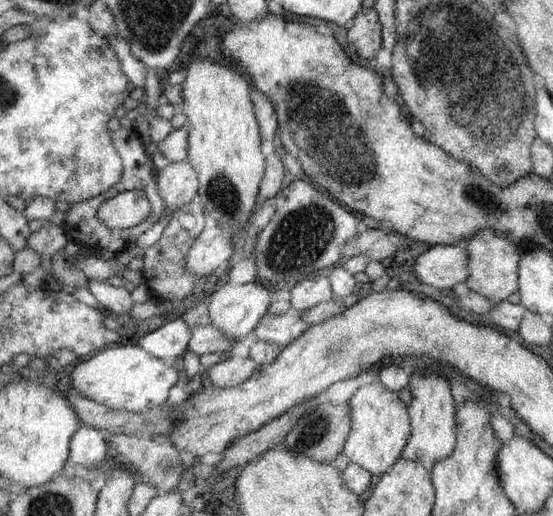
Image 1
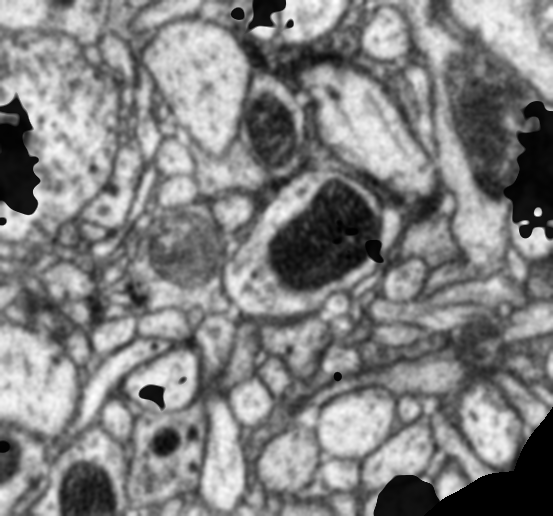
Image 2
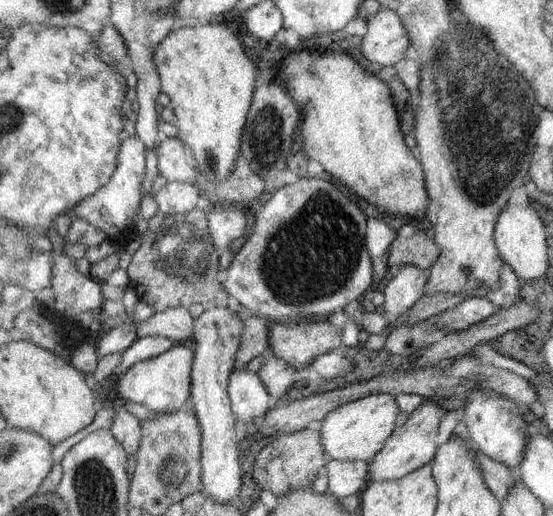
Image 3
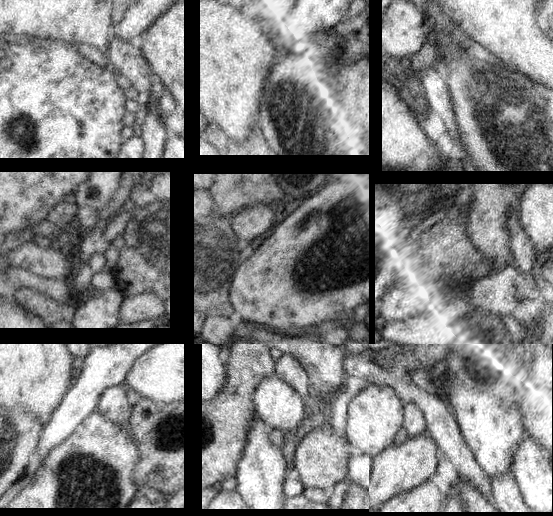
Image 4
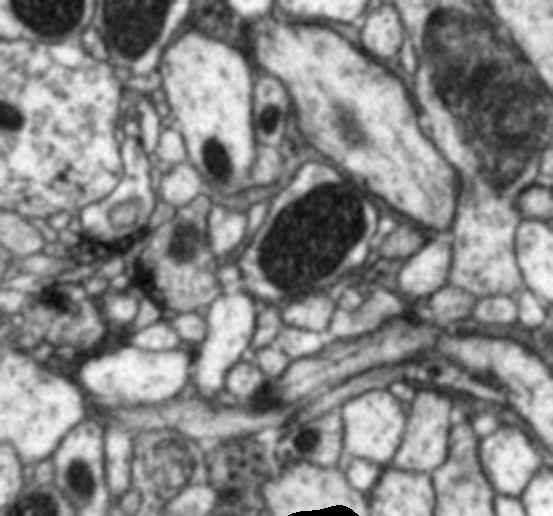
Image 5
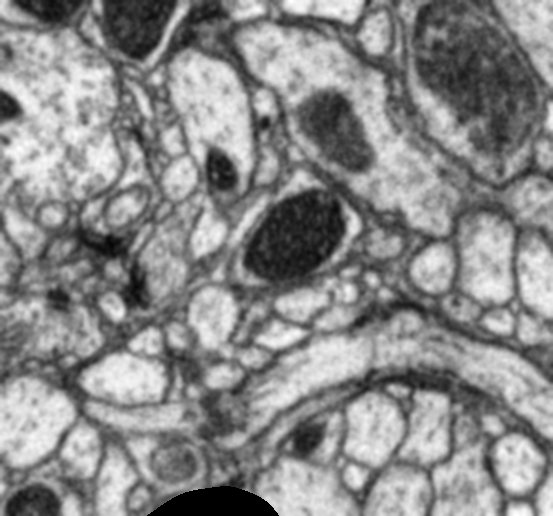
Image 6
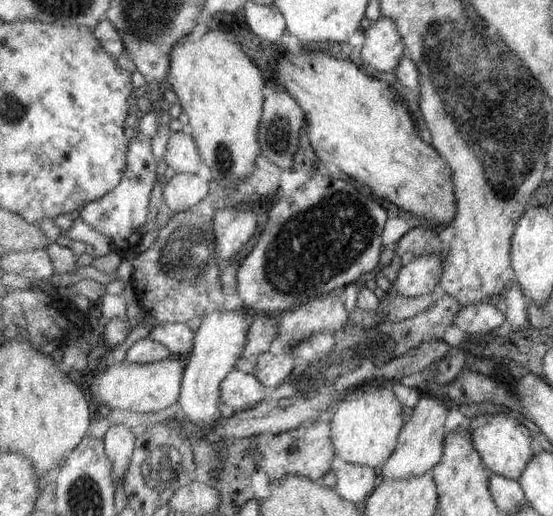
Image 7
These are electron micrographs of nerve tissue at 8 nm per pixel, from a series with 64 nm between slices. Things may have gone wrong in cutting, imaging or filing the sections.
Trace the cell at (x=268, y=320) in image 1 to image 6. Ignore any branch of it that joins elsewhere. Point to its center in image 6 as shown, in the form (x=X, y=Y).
(x=278, y=336)

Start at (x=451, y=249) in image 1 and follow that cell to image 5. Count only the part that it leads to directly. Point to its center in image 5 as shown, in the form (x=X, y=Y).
(x=428, y=272)

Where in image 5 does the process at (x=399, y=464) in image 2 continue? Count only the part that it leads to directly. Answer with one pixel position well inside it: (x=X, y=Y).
(x=428, y=442)

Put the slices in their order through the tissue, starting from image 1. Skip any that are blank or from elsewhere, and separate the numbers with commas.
1, 6, 5, 7, 3, 2, 4

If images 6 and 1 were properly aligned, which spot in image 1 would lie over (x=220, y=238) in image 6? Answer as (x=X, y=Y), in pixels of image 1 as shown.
(x=232, y=248)

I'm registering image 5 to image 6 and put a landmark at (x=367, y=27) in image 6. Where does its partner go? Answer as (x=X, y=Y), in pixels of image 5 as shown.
(x=371, y=26)

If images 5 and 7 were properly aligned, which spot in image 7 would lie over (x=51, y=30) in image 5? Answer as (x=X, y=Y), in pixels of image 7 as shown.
(x=59, y=11)

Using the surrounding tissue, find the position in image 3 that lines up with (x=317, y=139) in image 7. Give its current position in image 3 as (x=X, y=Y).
(x=302, y=136)

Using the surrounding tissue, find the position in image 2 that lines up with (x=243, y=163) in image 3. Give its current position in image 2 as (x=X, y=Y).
(x=247, y=152)

